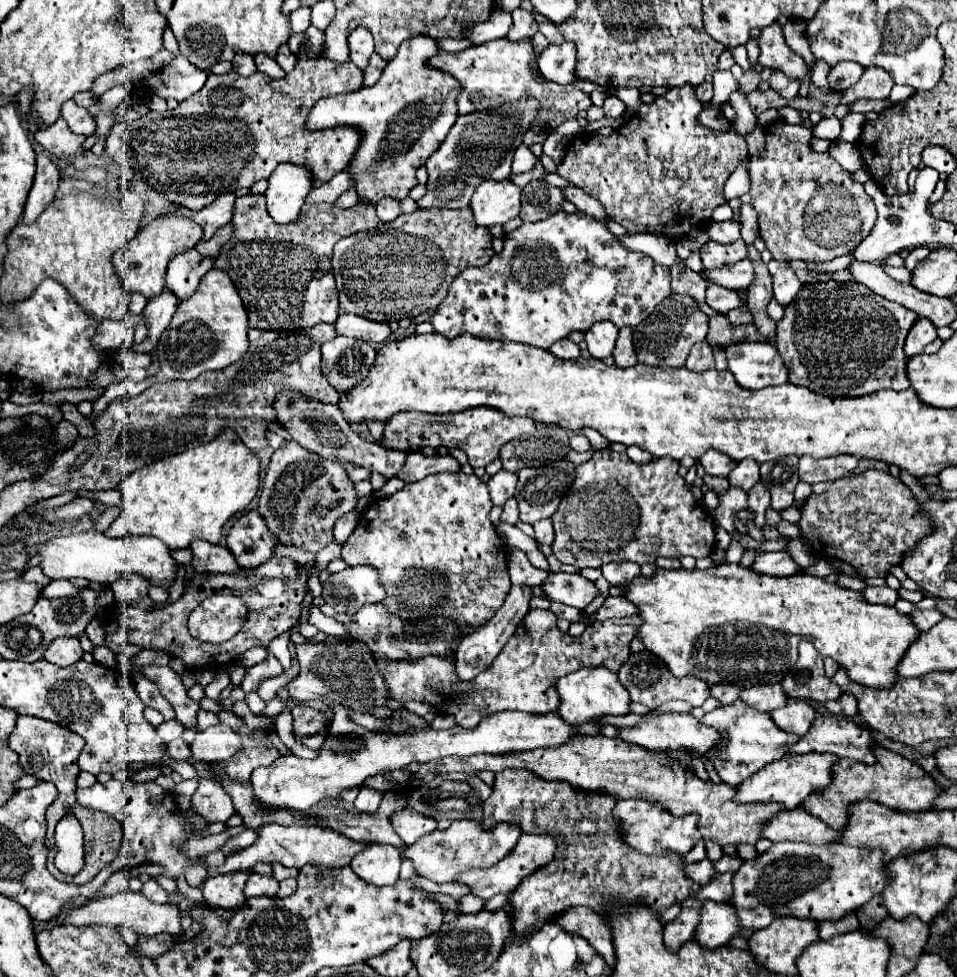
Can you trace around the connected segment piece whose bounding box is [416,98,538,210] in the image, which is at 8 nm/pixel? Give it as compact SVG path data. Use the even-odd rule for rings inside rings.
M522 98L520 102L504 104L496 110L482 110L460 116L452 126L446 142L426 160L428 182L426 194L416 202L418 208L448 208L462 210L470 208L470 198L478 184L492 178L492 172L498 168L498 178L504 180L510 176L510 164L514 150L522 144L522 134L528 130L534 114L538 112L538 102L534 98Z

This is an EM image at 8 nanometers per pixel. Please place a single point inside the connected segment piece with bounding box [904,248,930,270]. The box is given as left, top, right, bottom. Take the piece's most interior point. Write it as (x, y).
(917, 254)

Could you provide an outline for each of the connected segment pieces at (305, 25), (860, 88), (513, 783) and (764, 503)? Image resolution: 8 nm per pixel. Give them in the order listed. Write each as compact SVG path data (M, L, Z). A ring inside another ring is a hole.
M310 8L294 10L294 14L290 14L290 22L292 22L292 30L294 32L308 30L310 28Z
M870 66L864 70L862 78L850 86L850 90L842 92L842 102L836 106L834 116L844 118L848 114L846 106L858 98L868 98L868 100L886 100L890 96L890 90L894 86L894 80L886 74L886 70Z
M502 770L502 774L496 774L492 794L484 802L482 822L486 826L496 826L498 822L520 822L522 832L550 834L558 840L556 857L543 867L551 871L550 878L548 874L534 874L526 878L526 882L522 882L522 886L518 886L518 890L510 896L514 936L526 936L528 932L532 932L532 928L542 926L570 906L590 906L598 914L604 914L614 900L642 900L656 912L662 912L662 908L684 902L690 894L698 894L698 890L702 890L698 882L686 878L684 856L646 856L622 842L618 818L614 818L612 814L616 802L616 796L582 792L580 788L572 788L570 784L560 780L550 782L538 778L536 774L530 774L530 770ZM582 818L590 818L596 822L594 834L576 832L576 822ZM542 898L546 898L546 902L528 902Z
M762 480L758 482L758 486L752 486L748 490L748 506L756 514L756 520L754 520L756 526L762 528L764 526L764 512L770 506L770 492L766 490L766 486L764 486Z

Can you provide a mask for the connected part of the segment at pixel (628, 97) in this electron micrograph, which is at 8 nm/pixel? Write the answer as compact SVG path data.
M616 88L614 94L616 94L620 100L624 100L626 106L628 106L628 110L632 110L632 112L636 112L636 110L642 106L638 88Z

